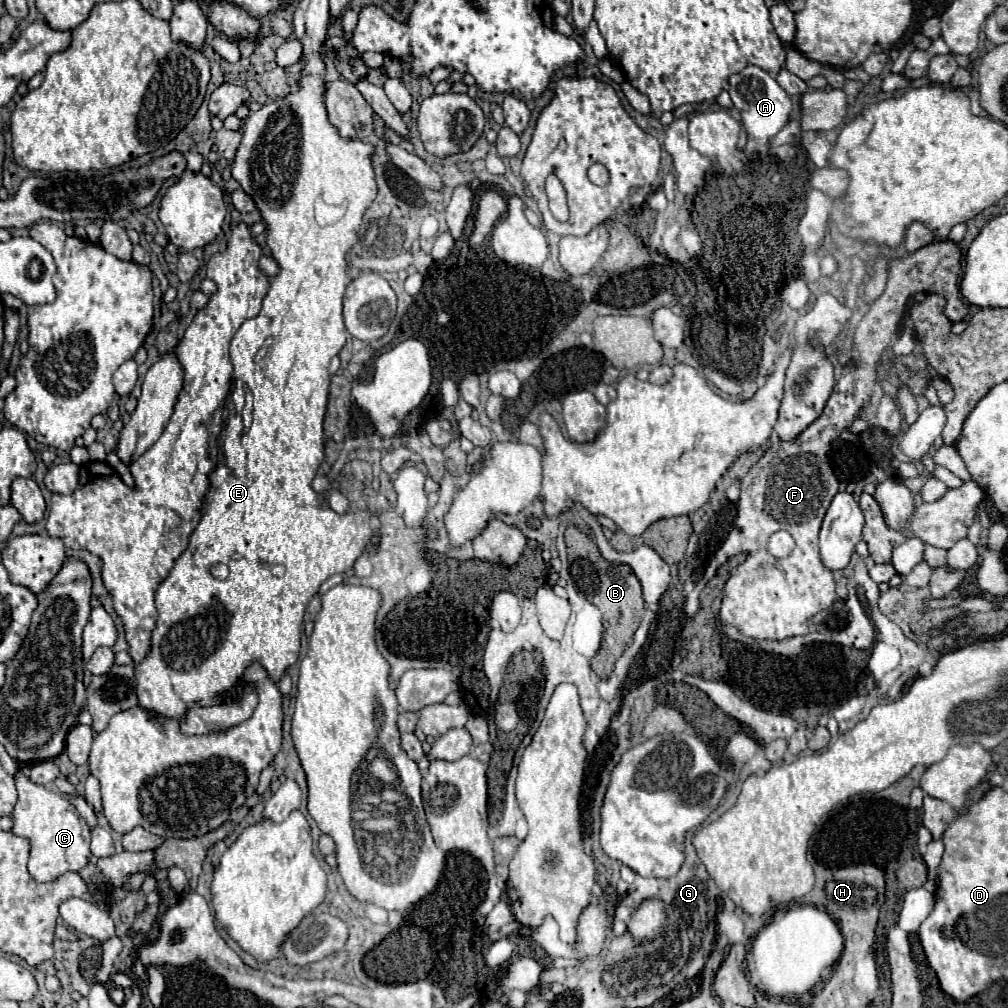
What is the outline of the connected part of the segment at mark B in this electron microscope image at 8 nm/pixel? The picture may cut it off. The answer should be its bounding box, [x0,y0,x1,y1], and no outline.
[566,525,644,679]

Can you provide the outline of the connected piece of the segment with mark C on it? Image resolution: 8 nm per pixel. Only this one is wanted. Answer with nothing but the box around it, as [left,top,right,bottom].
[12,767,90,881]

